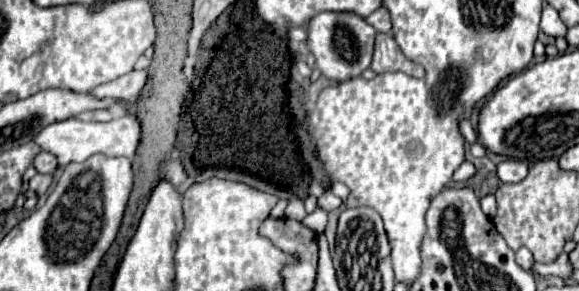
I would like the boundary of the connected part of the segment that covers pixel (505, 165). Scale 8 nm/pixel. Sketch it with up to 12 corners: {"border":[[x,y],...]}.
{"border":[[519,159],[497,165],[503,183],[525,179],[527,165]]}

